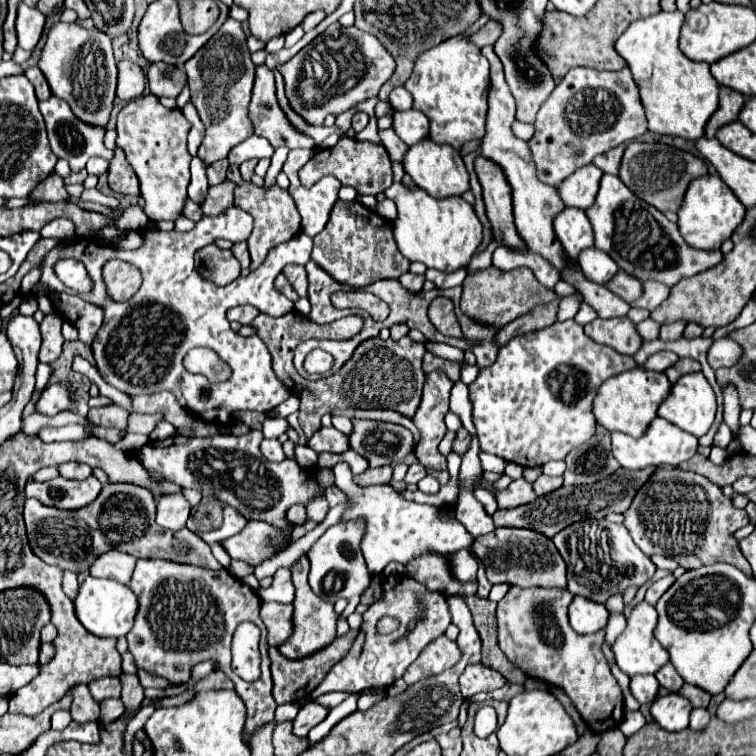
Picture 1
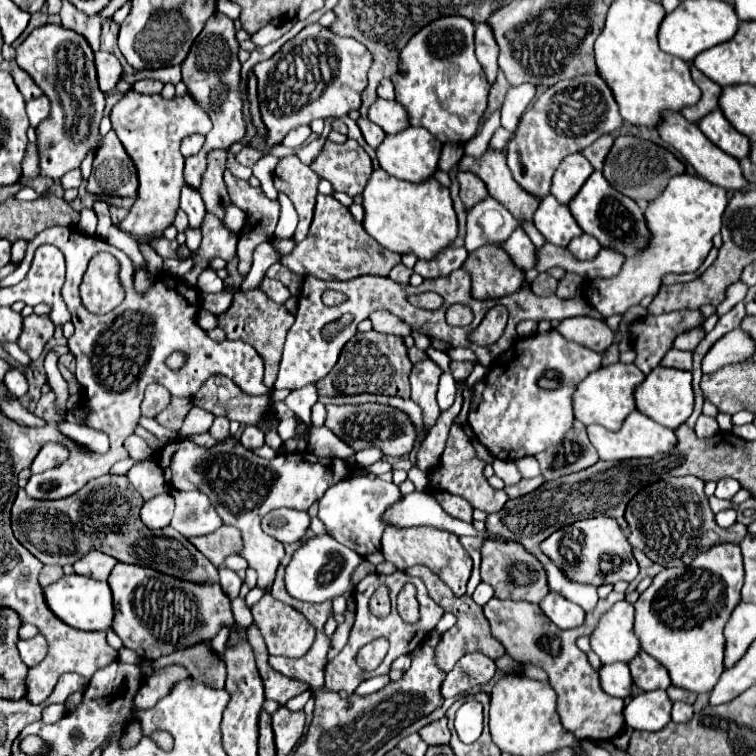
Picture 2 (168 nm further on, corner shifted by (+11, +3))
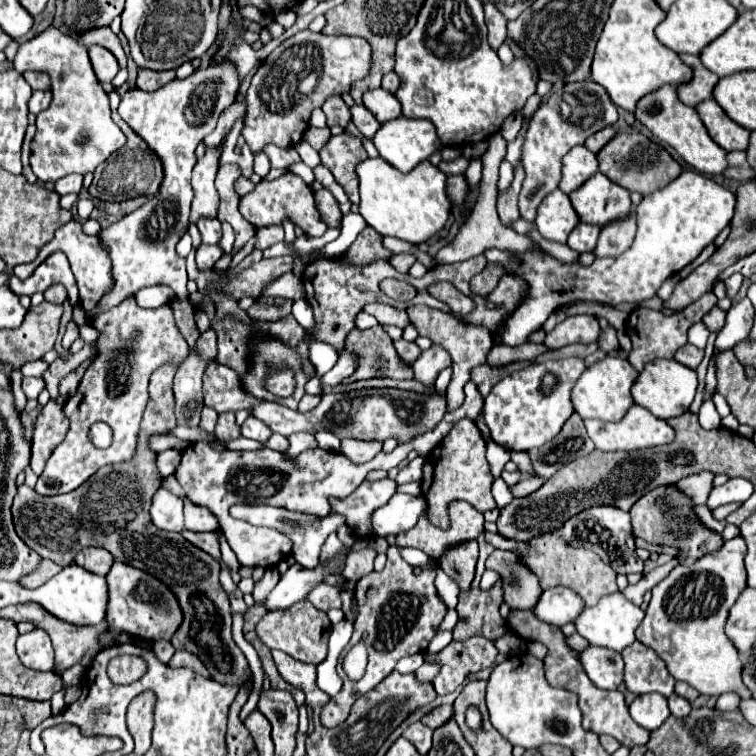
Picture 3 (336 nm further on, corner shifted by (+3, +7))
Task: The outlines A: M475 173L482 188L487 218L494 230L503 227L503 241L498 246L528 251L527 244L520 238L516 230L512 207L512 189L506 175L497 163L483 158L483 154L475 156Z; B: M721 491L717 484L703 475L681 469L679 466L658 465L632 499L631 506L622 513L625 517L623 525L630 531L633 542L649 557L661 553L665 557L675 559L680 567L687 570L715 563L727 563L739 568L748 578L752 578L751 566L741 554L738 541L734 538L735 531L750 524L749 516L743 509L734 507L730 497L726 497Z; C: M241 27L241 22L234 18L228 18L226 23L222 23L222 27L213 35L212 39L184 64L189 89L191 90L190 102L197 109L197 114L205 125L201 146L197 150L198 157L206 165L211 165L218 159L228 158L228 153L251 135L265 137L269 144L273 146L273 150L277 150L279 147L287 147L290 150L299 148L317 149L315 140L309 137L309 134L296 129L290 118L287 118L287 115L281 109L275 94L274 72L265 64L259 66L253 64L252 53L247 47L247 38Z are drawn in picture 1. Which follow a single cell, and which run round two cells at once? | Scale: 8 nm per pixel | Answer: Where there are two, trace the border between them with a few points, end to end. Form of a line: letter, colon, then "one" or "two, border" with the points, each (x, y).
A: one
B: one
C: two, border (256, 66), (252, 81), (251, 98), (247, 107), (247, 115), (254, 134)

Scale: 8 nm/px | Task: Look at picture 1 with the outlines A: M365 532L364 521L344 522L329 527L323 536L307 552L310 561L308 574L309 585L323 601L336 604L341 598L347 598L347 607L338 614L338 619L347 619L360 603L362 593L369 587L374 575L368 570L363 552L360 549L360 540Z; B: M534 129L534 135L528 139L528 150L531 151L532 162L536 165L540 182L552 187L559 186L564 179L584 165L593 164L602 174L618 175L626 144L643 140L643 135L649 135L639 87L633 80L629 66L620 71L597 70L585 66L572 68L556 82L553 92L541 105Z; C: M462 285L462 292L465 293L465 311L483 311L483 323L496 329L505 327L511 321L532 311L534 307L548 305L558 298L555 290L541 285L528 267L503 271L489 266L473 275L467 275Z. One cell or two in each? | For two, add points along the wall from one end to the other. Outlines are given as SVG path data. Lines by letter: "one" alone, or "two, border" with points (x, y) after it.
A: one
B: two, border (625, 144), (618, 144), (599, 154), (592, 163)
C: one

